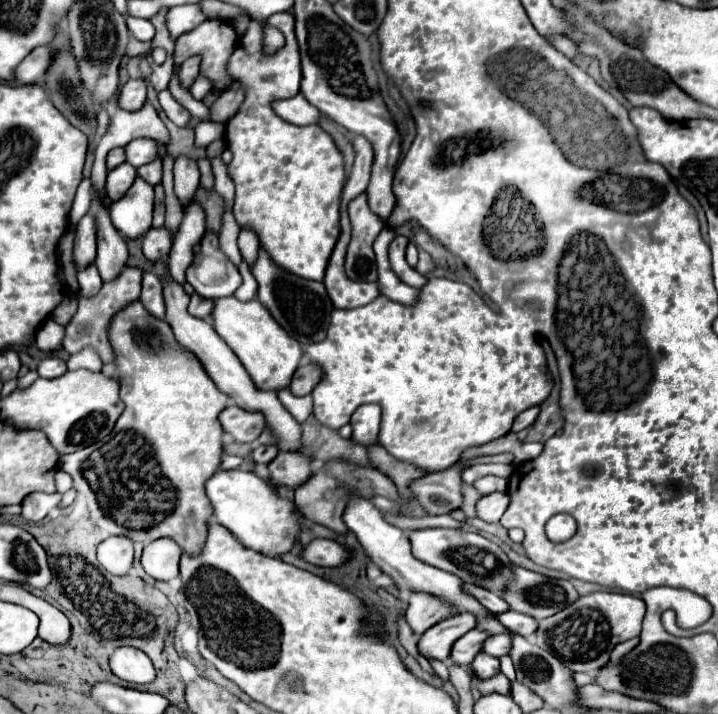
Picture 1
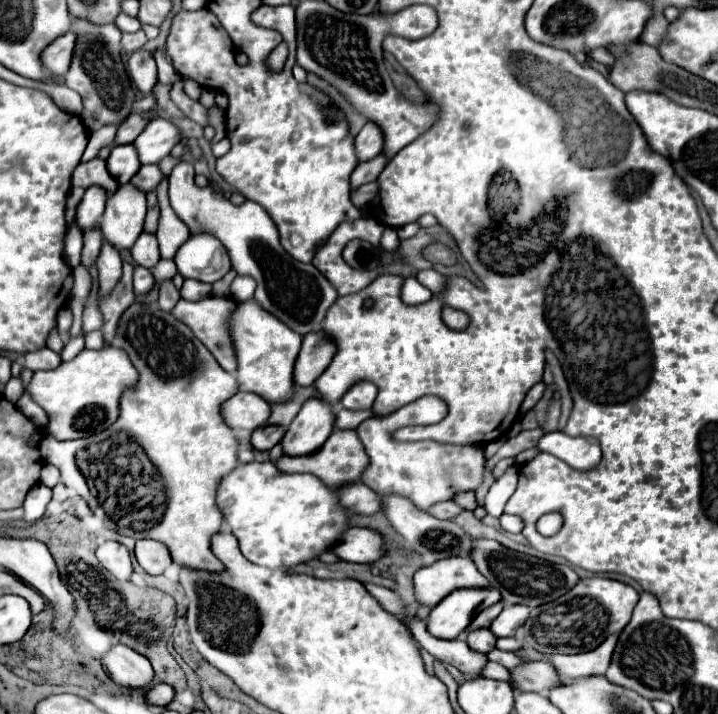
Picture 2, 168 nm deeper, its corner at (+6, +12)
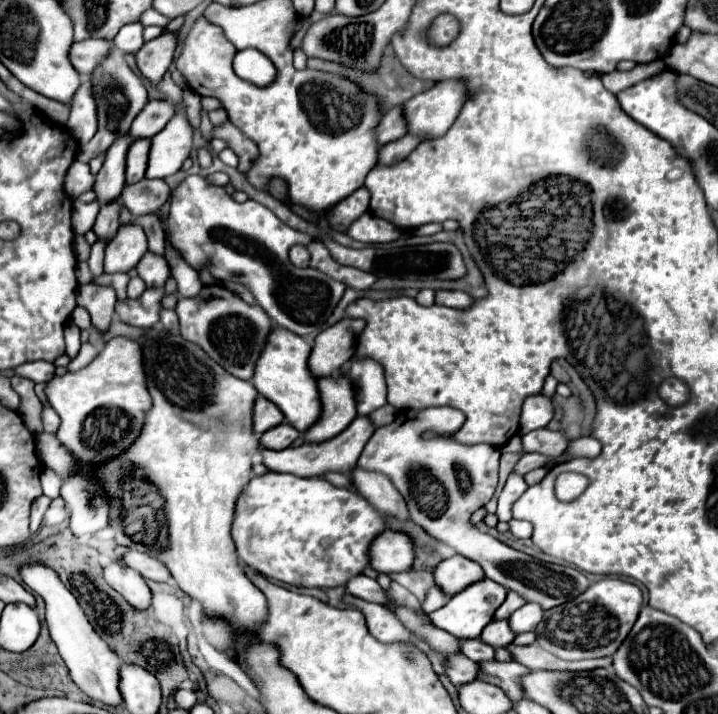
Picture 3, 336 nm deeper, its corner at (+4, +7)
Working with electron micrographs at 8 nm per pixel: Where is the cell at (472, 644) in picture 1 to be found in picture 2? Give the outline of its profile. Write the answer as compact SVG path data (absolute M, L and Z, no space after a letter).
M504 600L492 604L492 606L488 606L488 608L484 608L484 610L472 620L472 624L468 626L468 630L472 630L472 628L488 628L488 626L492 624L492 620L502 612L502 608L504 608Z

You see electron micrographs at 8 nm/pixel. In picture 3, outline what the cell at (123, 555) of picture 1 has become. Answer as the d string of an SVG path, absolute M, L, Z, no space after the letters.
M120 561L110 563L104 569L104 579L136 609L146 609L150 605L150 589L144 577L130 569L128 565L122 565Z

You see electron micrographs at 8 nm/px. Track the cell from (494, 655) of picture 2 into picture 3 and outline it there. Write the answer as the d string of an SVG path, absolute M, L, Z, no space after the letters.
M462 639L460 649L468 659L472 659L476 663L494 661L494 649L490 645L486 645L486 643L482 643L480 639Z

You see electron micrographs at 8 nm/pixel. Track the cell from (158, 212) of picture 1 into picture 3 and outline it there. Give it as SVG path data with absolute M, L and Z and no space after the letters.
M148 213L148 215L136 217L134 223L138 223L138 225L146 231L148 249L150 249L152 253L164 255L164 249L166 249L166 235L164 235L162 223L160 223L160 219L158 219L158 213Z

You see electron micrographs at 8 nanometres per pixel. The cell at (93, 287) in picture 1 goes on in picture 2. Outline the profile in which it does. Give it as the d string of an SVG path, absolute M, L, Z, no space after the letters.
M96 226L96 228L90 228L90 230L84 232L82 264L84 264L86 268L92 266L92 264L96 262L96 258L98 258L98 254L100 254L100 248L102 248L102 242L104 242L104 238L102 238L102 232L100 232L98 226Z

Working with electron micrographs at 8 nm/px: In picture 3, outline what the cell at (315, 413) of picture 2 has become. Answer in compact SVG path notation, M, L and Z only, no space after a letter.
M326 377L326 379L320 379L318 381L318 391L320 391L322 411L320 411L318 421L312 427L308 427L308 431L304 431L304 441L306 443L322 443L322 441L332 439L334 435L342 433L352 423L352 419L356 417L354 393L352 393L352 387L350 387L346 377Z

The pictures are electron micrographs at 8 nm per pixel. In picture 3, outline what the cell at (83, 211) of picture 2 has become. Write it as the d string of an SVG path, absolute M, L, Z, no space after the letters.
M128 135L120 137L118 141L114 141L114 145L110 145L110 149L106 151L106 161L102 165L102 169L96 175L96 183L94 183L94 193L96 193L96 201L102 203L110 203L116 201L124 189L124 167L126 167L126 151L130 147L132 139Z

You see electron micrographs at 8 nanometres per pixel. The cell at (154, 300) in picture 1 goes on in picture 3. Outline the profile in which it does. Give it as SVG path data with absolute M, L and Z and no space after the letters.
M132 277L130 283L128 283L128 297L130 299L136 299L136 297L142 295L144 289L146 289L146 283L140 277Z

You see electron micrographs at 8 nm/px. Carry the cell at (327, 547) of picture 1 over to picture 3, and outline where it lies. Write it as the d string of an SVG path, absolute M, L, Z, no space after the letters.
M386 529L378 537L374 537L374 543L370 543L368 549L370 567L378 573L400 573L408 571L414 561L414 545L408 535L400 531Z

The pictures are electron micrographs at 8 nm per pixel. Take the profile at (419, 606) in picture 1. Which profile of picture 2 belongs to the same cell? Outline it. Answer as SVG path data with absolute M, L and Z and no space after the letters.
M452 556L424 566L414 574L416 598L420 604L434 608L444 596L458 588L486 588L488 580L478 572L470 558Z

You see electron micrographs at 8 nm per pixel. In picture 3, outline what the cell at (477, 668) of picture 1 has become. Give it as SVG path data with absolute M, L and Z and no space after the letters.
M492 621L486 625L486 629L480 635L480 641L486 641L490 647L506 647L512 643L516 635L510 631L508 621Z

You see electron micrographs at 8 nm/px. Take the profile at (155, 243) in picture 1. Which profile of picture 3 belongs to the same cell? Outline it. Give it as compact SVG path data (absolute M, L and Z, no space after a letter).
M144 253L142 261L136 265L138 275L144 279L148 287L164 285L170 277L170 267L166 265L166 257L158 257L156 253Z

